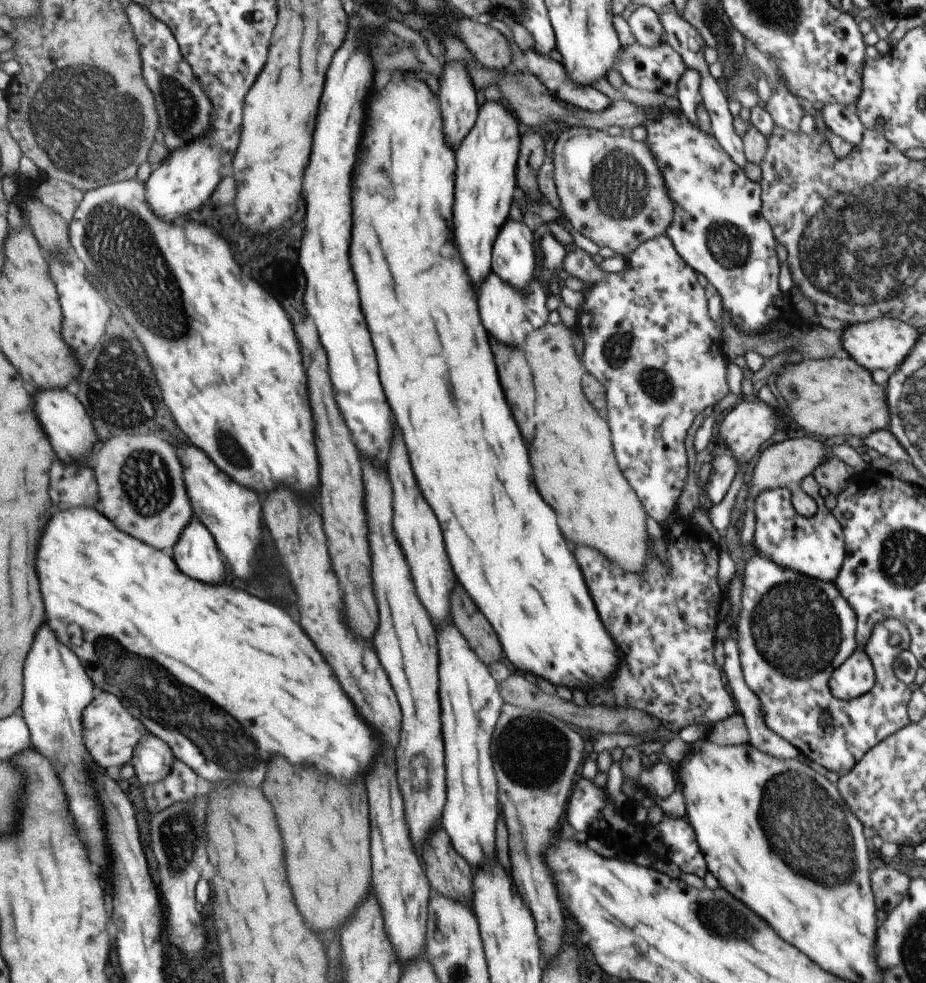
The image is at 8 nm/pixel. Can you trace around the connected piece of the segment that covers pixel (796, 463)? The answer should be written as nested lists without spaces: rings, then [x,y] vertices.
[[[801,436],[801,438],[793,438],[791,440],[783,440],[777,444],[771,444],[769,448],[765,448],[761,452],[753,470],[751,470],[751,480],[749,480],[749,495],[745,502],[747,508],[743,516],[743,526],[741,526],[740,545],[745,546],[752,543],[754,532],[754,514],[753,514],[753,498],[767,488],[785,488],[793,490],[793,504],[797,504],[797,512],[801,512],[801,516],[813,516],[817,512],[817,505],[806,495],[800,487],[800,483],[809,475],[812,475],[817,466],[827,458],[825,447],[821,442],[809,438],[809,436]]]

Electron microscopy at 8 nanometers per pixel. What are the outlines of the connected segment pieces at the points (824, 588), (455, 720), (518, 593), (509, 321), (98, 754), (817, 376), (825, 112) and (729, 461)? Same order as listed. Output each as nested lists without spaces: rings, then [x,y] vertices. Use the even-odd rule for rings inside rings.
[[[755,552],[745,562],[741,578],[735,643],[743,682],[747,690],[751,690],[759,698],[763,724],[768,725],[773,734],[792,744],[807,761],[817,762],[825,770],[842,777],[856,766],[869,748],[873,748],[881,740],[909,724],[909,690],[893,675],[893,660],[897,658],[897,654],[908,649],[908,630],[895,618],[885,618],[877,622],[871,630],[867,644],[863,646],[874,672],[873,687],[858,698],[838,700],[831,696],[828,682],[833,670],[845,662],[855,650],[856,619],[853,608],[839,594],[834,582],[813,579],[789,568],[781,568],[767,556],[761,556],[759,552]],[[895,632],[899,634],[901,641],[893,646],[889,644],[889,636]],[[823,712],[829,715],[830,722],[825,726],[819,726],[818,720]]]
[[[450,618],[436,630],[436,647],[441,648],[441,724],[445,724],[445,768],[449,768],[449,800],[445,800],[441,824],[453,840],[453,848],[477,868],[493,858],[495,848],[499,792],[495,788],[489,740],[504,699],[499,683]]]
[[[393,71],[389,82],[381,88],[381,90],[375,90],[375,94],[367,100],[367,112],[369,112],[369,134],[367,134],[367,116],[365,116],[365,128],[363,128],[363,136],[361,136],[361,152],[357,152],[357,170],[355,170],[355,180],[353,180],[353,208],[355,208],[355,230],[353,230],[353,270],[357,272],[357,288],[361,288],[361,308],[365,308],[365,320],[369,320],[369,328],[373,328],[373,340],[377,340],[377,360],[381,360],[381,384],[385,384],[385,396],[389,396],[389,404],[393,404],[393,414],[395,414],[395,422],[397,426],[401,428],[401,432],[405,432],[405,444],[409,444],[409,456],[413,456],[413,472],[417,472],[417,480],[421,480],[421,492],[425,492],[425,500],[429,500],[429,504],[433,504],[433,512],[437,512],[437,520],[441,520],[441,524],[445,524],[445,548],[449,548],[449,560],[453,560],[453,572],[459,580],[459,584],[463,584],[465,592],[469,592],[469,596],[473,596],[473,600],[477,600],[477,608],[481,608],[481,612],[485,612],[485,616],[489,616],[489,620],[493,620],[493,628],[497,628],[497,636],[501,636],[501,644],[505,644],[505,662],[509,664],[513,671],[528,674],[528,676],[539,678],[545,678],[547,682],[555,684],[555,686],[567,686],[567,688],[581,688],[581,690],[589,690],[589,688],[595,688],[595,686],[605,686],[609,682],[609,678],[615,674],[617,670],[617,646],[615,642],[611,640],[611,636],[607,634],[607,630],[603,628],[595,608],[593,608],[593,602],[589,598],[589,592],[585,588],[585,582],[581,578],[581,572],[575,564],[575,558],[573,554],[565,548],[567,542],[561,538],[559,534],[559,528],[555,524],[555,514],[553,510],[539,498],[535,486],[533,486],[533,476],[531,476],[531,466],[529,466],[529,460],[527,460],[527,448],[525,448],[525,442],[523,438],[519,436],[519,428],[517,424],[513,422],[513,416],[511,416],[511,410],[509,406],[505,404],[505,396],[503,396],[503,390],[499,388],[499,378],[497,378],[497,372],[495,372],[495,362],[493,362],[493,352],[489,348],[489,342],[487,342],[487,334],[479,322],[479,316],[477,316],[477,304],[475,304],[475,292],[473,292],[473,284],[469,282],[469,276],[465,272],[465,266],[461,264],[461,258],[457,254],[457,248],[451,244],[453,240],[453,232],[451,232],[451,218],[453,216],[453,200],[454,200],[454,180],[455,180],[455,167],[454,150],[450,147],[450,144],[446,141],[444,135],[444,126],[442,125],[441,108],[438,104],[438,98],[434,94],[424,81],[423,75],[413,74],[409,71]]]
[[[539,224],[534,233],[542,254],[539,261],[541,265],[536,266],[536,275],[533,276],[528,287],[524,289],[513,288],[492,270],[488,272],[488,275],[479,284],[479,292],[481,292],[481,320],[485,320],[485,328],[489,328],[489,332],[493,332],[493,336],[497,340],[501,340],[501,343],[510,347],[521,348],[524,338],[529,332],[543,326],[547,322],[549,313],[545,305],[545,301],[547,301],[549,296],[547,285],[551,275],[557,274],[559,270],[563,269],[562,262],[568,251],[555,240],[548,224]]]
[[[97,690],[93,702],[85,707],[82,723],[85,744],[97,766],[104,769],[111,766],[127,766],[127,762],[132,762],[136,746],[149,733],[148,728],[125,708],[120,698],[103,690]]]
[[[851,357],[801,360],[797,364],[782,366],[776,376],[775,386],[781,398],[786,402],[789,400],[793,422],[809,434],[828,438],[852,435],[862,439],[888,428],[887,390],[875,384],[868,370],[856,364]]]
[[[827,104],[820,111],[828,131],[837,134],[852,146],[859,144],[864,129],[853,109],[839,104]]]
[[[718,445],[714,448],[719,450],[720,454],[716,454],[711,458],[709,463],[711,469],[708,474],[708,478],[703,485],[707,498],[715,504],[719,504],[725,496],[725,492],[729,490],[729,484],[733,480],[733,476],[736,472],[737,462],[733,460],[729,448],[724,445]]]

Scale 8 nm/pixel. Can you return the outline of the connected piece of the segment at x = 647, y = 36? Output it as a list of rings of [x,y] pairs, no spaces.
[[[639,5],[627,19],[629,31],[635,39],[635,44],[643,48],[653,48],[663,40],[663,28],[659,16],[644,5]]]

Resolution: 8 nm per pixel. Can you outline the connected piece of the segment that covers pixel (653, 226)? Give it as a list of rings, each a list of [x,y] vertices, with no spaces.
[[[569,127],[568,130],[563,131],[559,138],[555,141],[552,150],[552,173],[554,178],[554,185],[556,186],[556,193],[560,202],[560,208],[564,218],[570,222],[572,228],[577,230],[579,234],[582,234],[587,240],[593,242],[599,248],[609,248],[616,254],[621,255],[623,258],[629,258],[631,252],[636,251],[642,243],[647,240],[656,238],[657,236],[664,235],[668,230],[669,224],[673,218],[673,204],[667,188],[665,188],[665,182],[663,182],[663,176],[655,164],[655,158],[653,154],[649,152],[649,148],[645,146],[645,142],[637,142],[632,138],[625,138],[625,136],[609,136],[605,131],[583,128],[583,127]]]

